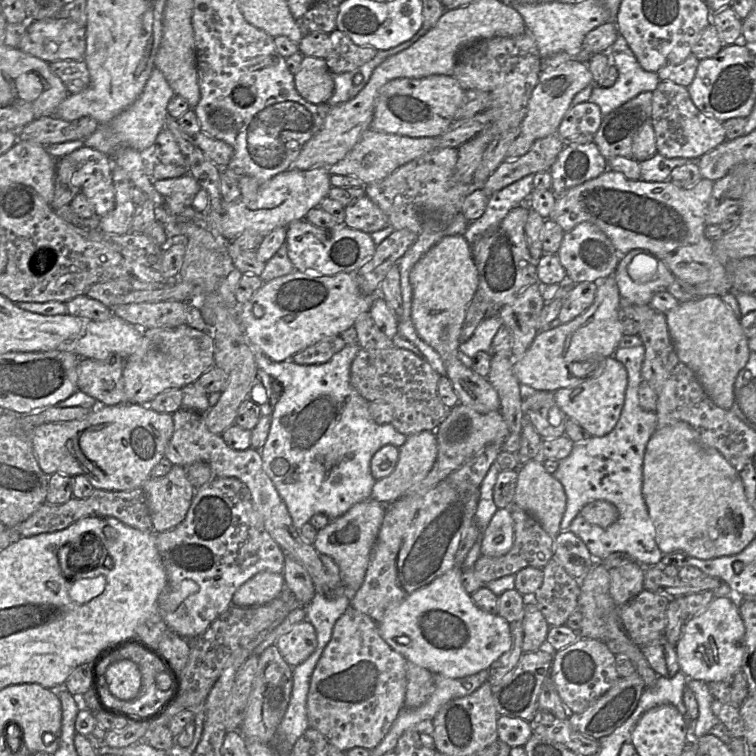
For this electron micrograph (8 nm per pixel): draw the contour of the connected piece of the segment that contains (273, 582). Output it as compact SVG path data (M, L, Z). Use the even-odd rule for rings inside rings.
M259 572L237 589L232 604L239 607L264 605L275 599L284 589L283 574Z

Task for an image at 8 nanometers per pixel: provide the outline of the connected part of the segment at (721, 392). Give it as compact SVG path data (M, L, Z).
M705 296L679 303L666 313L666 321L678 358L694 372L705 393L718 407L730 409L734 403L735 380L751 353L740 319L720 296Z

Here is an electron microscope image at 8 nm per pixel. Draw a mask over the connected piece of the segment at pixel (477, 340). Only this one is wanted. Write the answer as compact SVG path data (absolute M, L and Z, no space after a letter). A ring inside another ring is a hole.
M499 315L485 317L476 327L472 336L459 345L459 360L468 368L472 366L472 358L479 351L490 353L491 343L502 320Z

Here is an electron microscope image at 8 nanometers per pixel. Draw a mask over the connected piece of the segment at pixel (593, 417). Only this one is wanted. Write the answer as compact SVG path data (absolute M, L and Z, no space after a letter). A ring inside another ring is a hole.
M614 356L607 357L600 363L604 363L603 372L597 377L589 377L576 387L561 388L553 392L555 402L570 419L575 420L591 436L603 437L609 434L616 426L625 402L625 393L628 384L628 373L625 366L617 361Z

